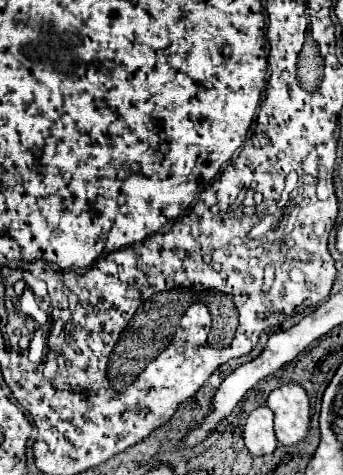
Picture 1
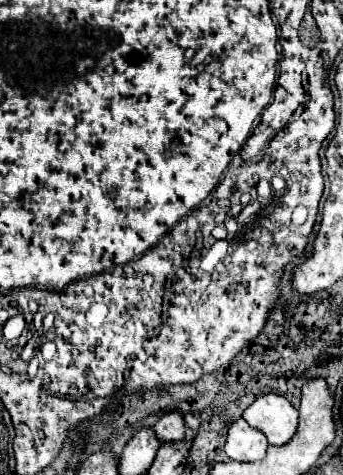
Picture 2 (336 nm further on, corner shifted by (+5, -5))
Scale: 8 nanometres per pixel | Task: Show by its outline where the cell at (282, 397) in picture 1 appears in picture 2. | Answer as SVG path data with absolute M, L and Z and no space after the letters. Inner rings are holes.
M267 393L257 397L241 417L253 429L261 429L269 445L283 445L295 435L299 413L283 395Z

